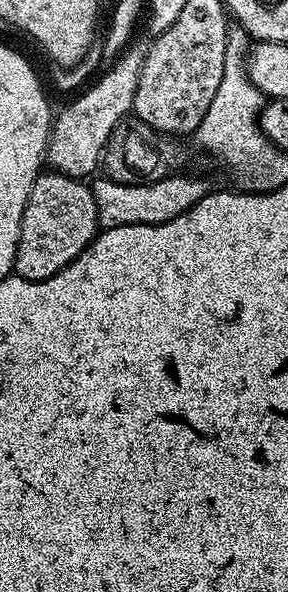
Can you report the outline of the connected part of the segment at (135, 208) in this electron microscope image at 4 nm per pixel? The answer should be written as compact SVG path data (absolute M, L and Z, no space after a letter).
M184 173L168 176L153 183L116 183L107 177L93 178L90 186L98 205L101 228L139 223L165 223L190 209L204 194L206 186L200 179L187 179Z

